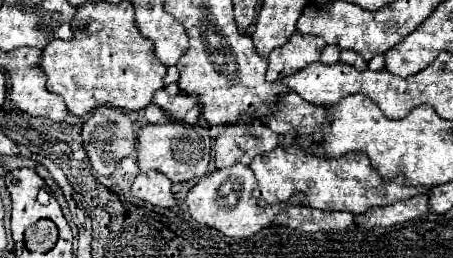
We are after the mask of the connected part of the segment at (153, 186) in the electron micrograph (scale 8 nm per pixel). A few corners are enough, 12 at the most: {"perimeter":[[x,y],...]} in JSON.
{"perimeter":[[157,171],[139,173],[131,195],[173,207],[171,181]]}

